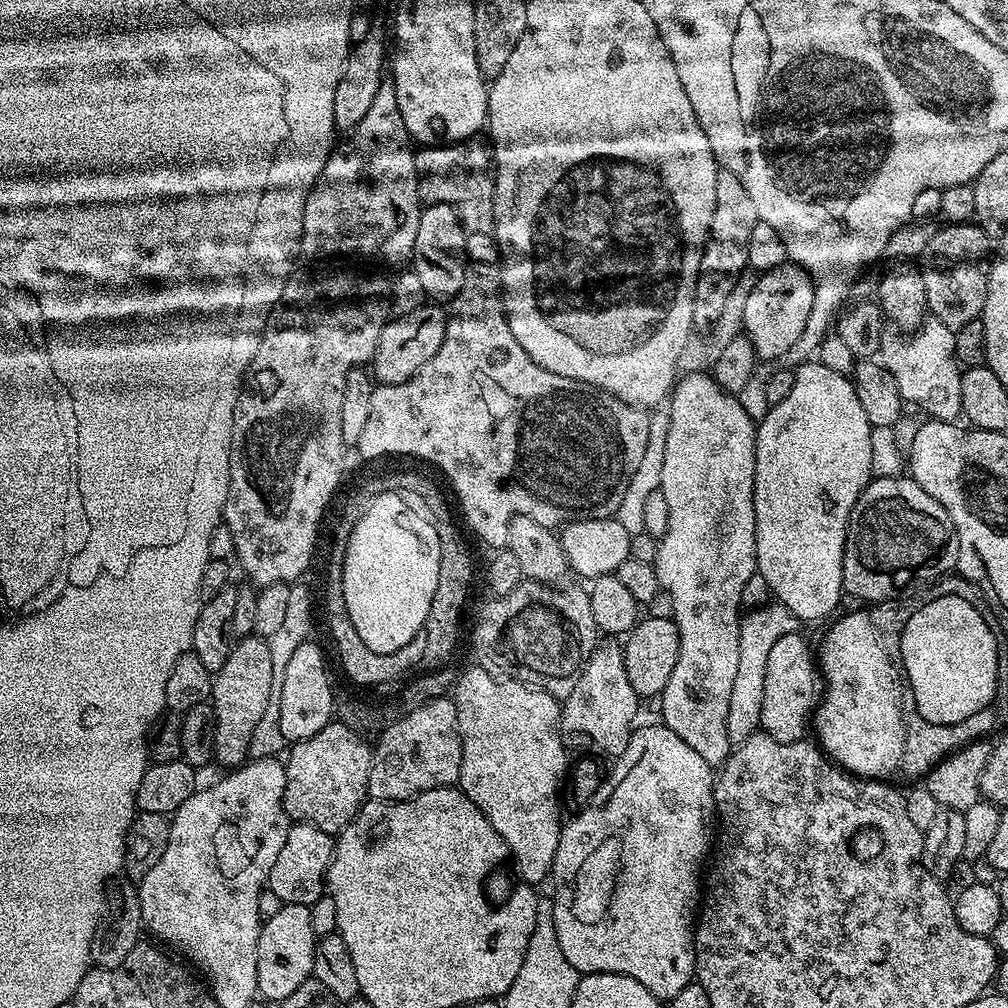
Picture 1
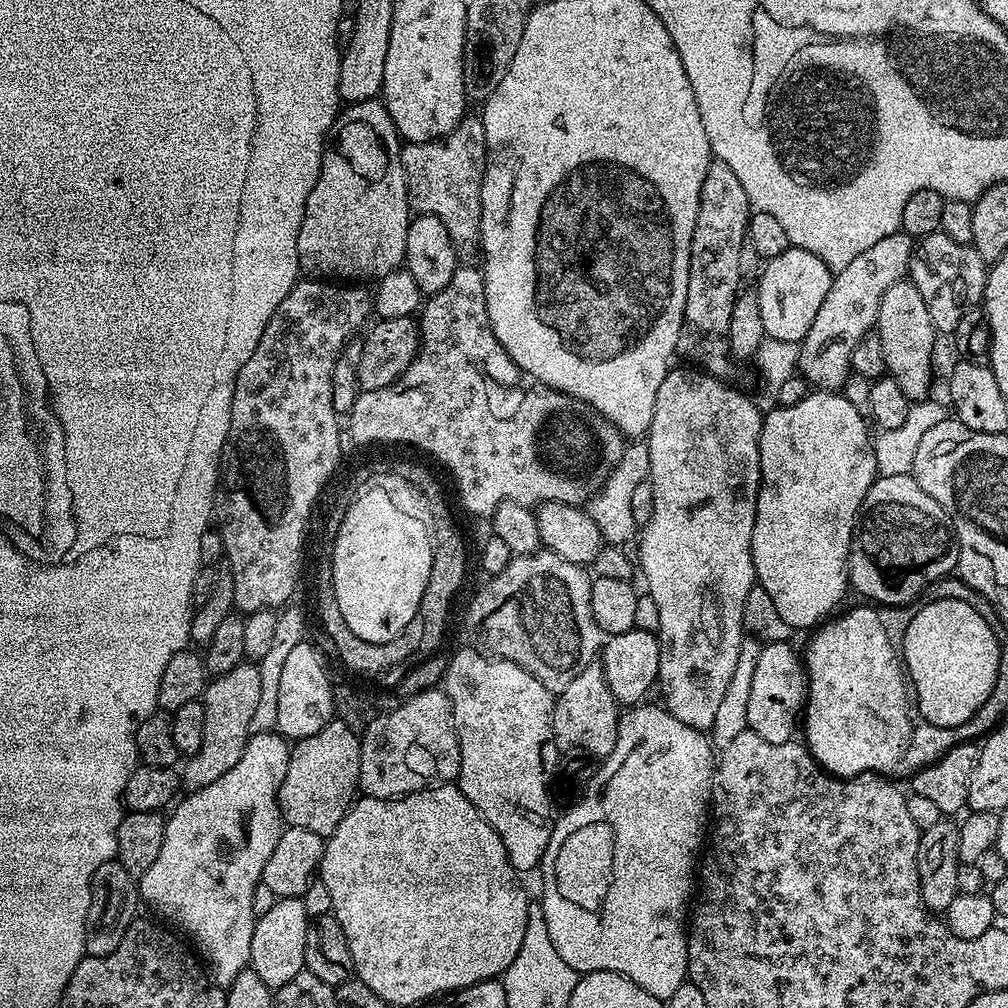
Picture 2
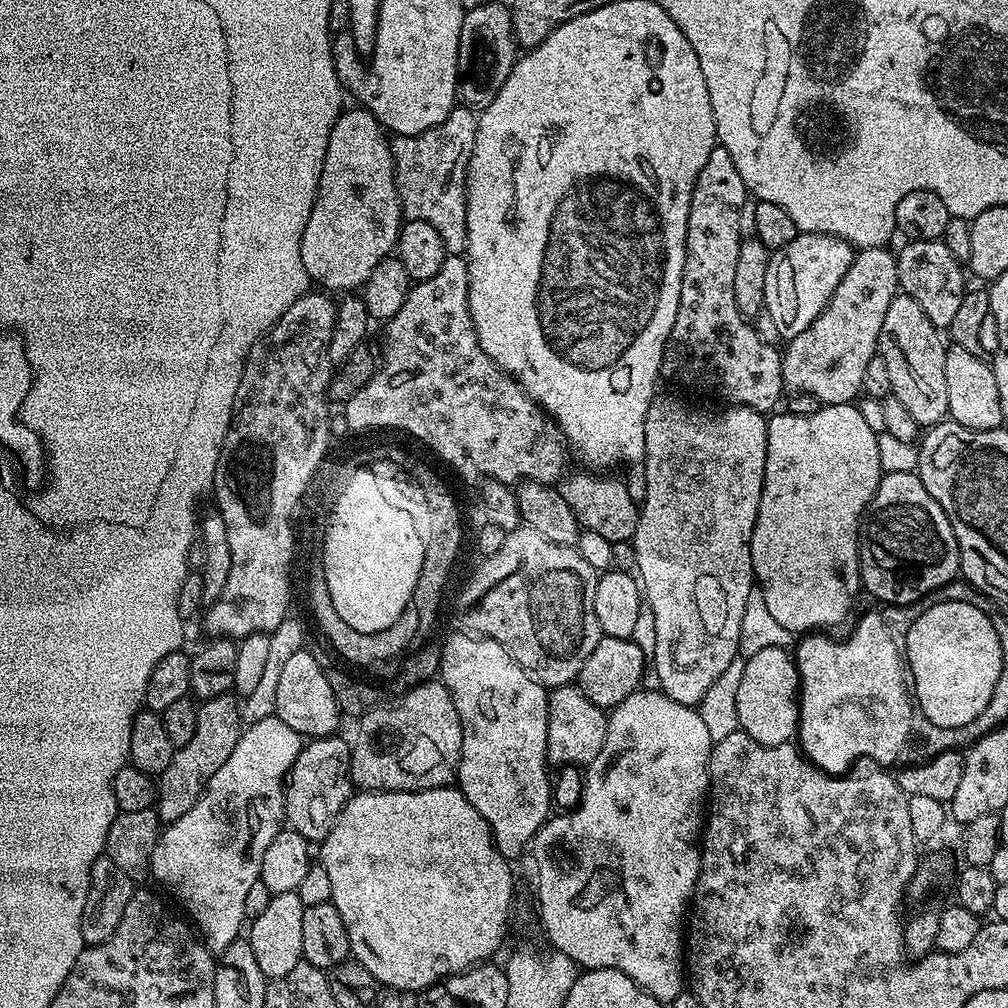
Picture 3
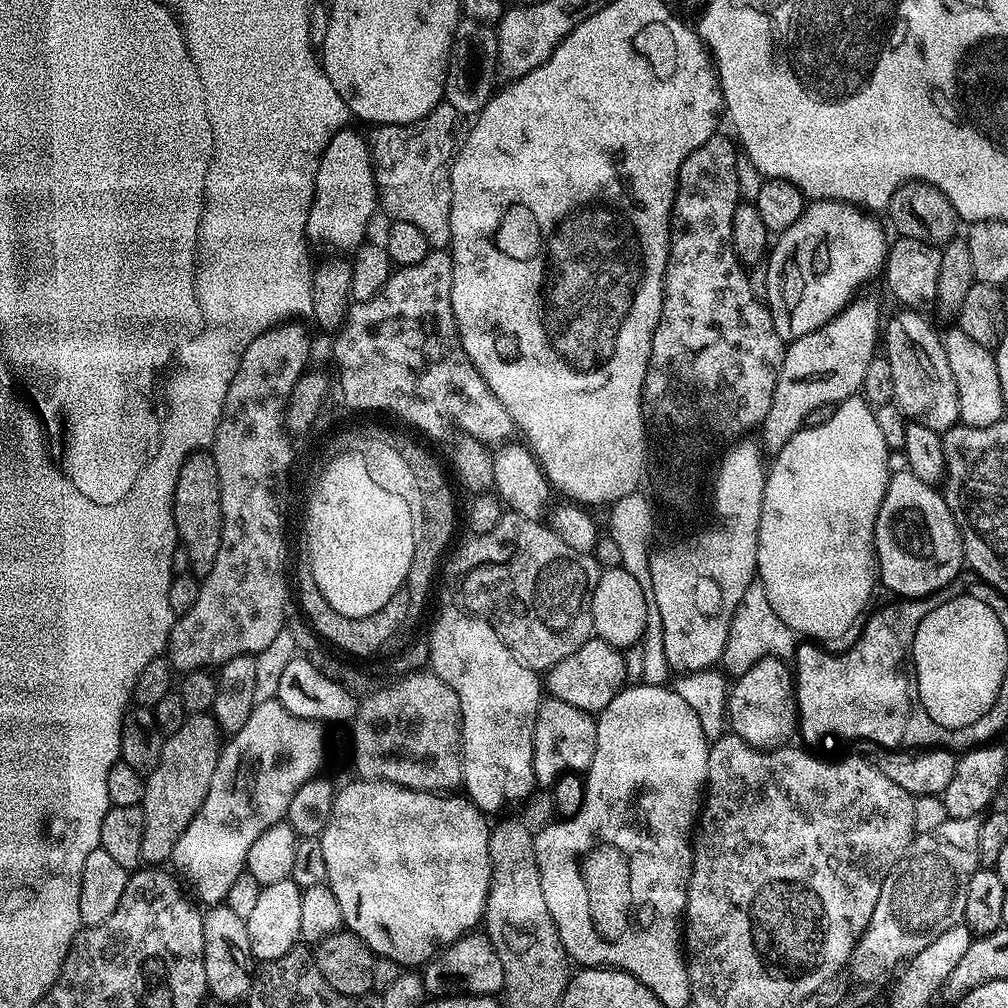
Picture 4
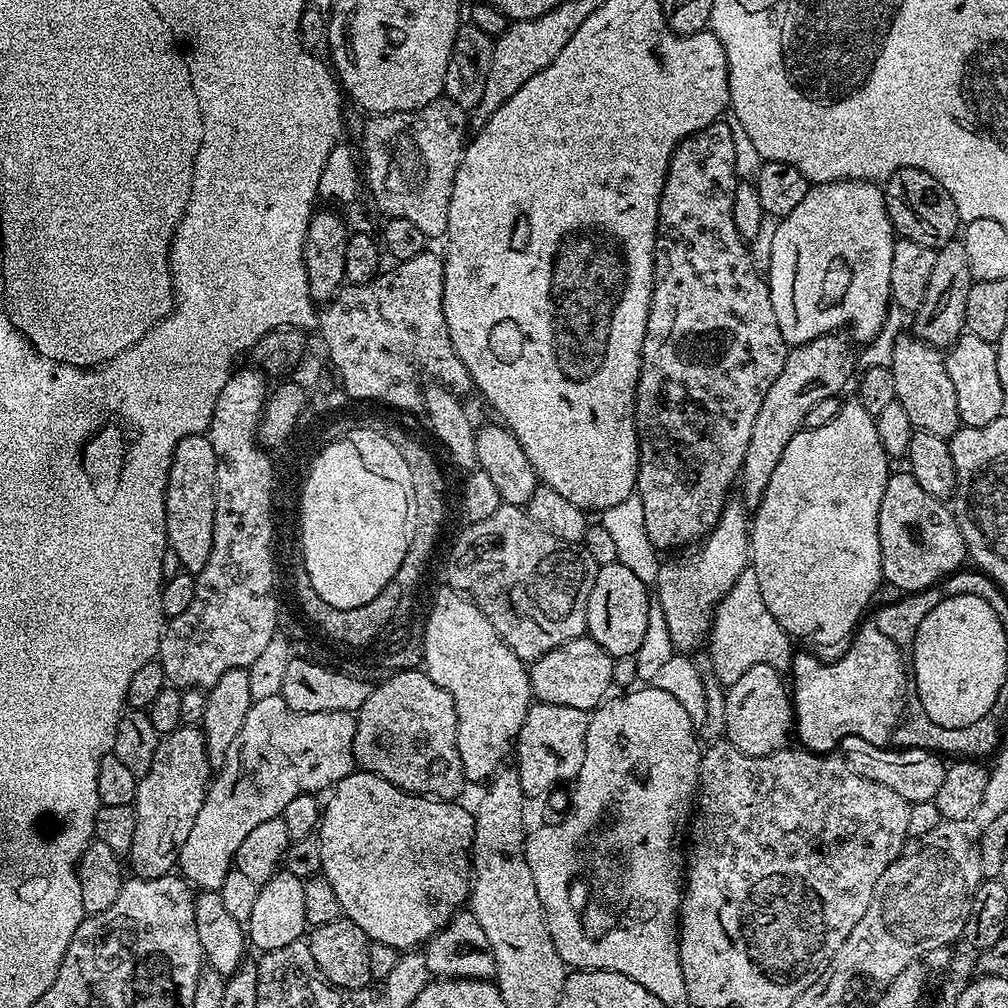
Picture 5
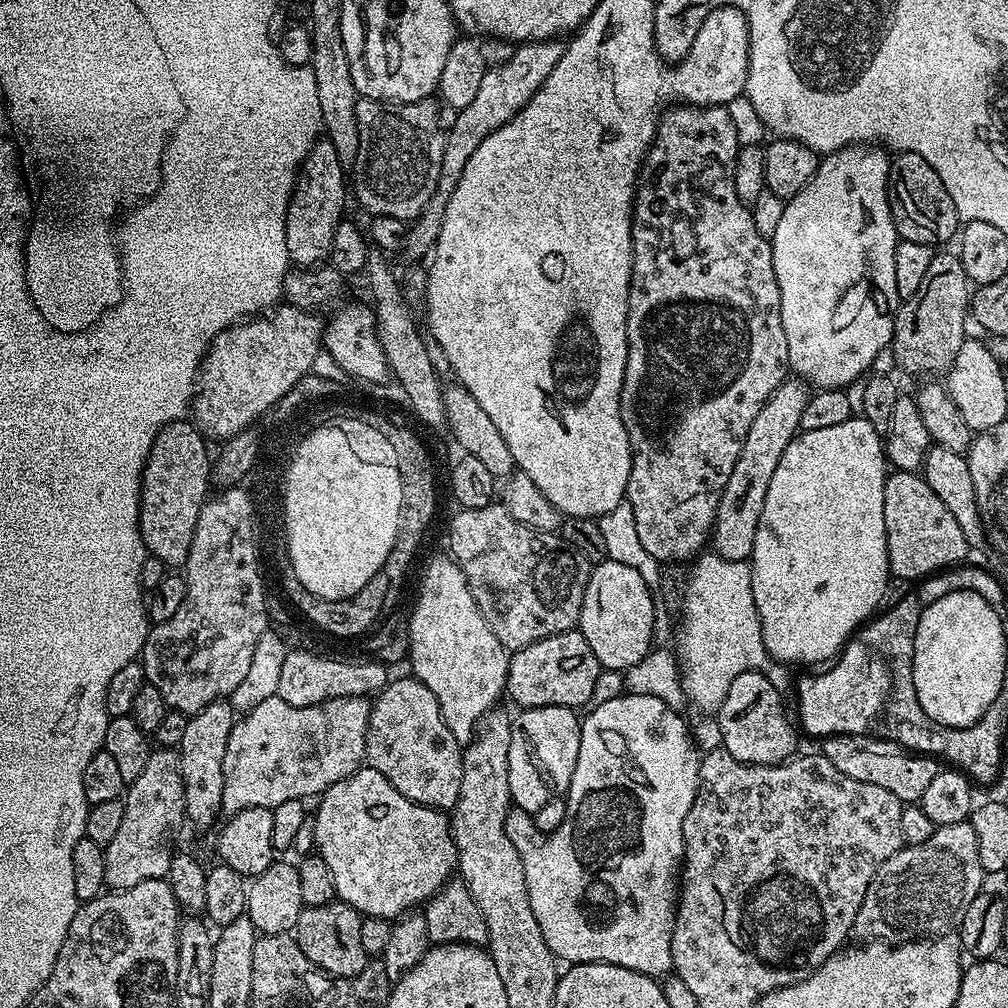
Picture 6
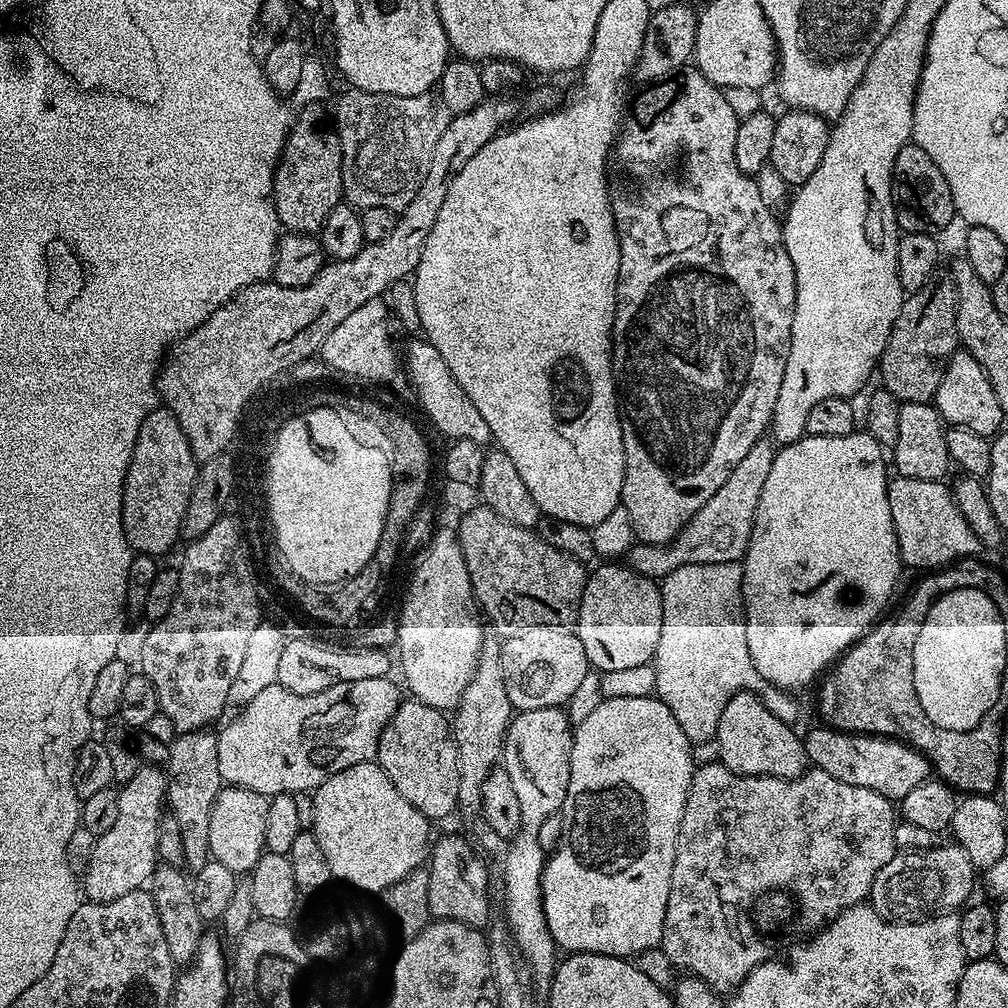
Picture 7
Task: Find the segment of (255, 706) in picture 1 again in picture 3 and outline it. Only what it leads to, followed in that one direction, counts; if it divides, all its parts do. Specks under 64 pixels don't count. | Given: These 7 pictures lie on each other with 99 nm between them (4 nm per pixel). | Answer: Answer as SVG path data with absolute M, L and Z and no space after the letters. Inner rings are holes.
M235 695L210 698L199 705L194 738L190 738L186 746L176 750L174 758L170 758L170 766L166 766L166 770L158 778L154 808L161 821L171 822L182 818L182 814L186 814L186 810L190 810L190 806L198 802L214 770L218 770L218 766L222 766L222 762L230 758L230 750L234 750L241 731L240 704Z

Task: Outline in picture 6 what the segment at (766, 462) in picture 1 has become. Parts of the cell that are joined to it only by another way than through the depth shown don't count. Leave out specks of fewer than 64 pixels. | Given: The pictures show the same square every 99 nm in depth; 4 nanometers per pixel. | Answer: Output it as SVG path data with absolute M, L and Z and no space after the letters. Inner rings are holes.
M853 418L840 423L839 426L830 426L823 430L800 432L792 439L790 446L786 446L786 454L782 454L782 462L778 462L778 470L774 470L774 478L770 478L770 490L766 490L766 502L762 502L762 518L758 518L758 534L754 534L753 552L750 557L754 606L762 622L764 649L771 654L773 660L785 666L816 664L819 660L828 659L831 661L848 643L853 633L881 607L880 599L888 588L888 580L890 581L884 513L885 479L886 457L881 433L876 432L874 426L870 426L870 422L863 418Z

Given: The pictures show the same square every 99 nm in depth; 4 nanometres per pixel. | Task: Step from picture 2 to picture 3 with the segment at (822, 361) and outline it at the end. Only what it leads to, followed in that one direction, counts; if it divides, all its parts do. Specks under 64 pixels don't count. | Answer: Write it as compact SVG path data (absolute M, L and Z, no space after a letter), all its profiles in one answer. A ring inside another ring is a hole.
M884 246L859 249L855 253L850 270L844 275L842 282L838 282L838 290L834 290L822 314L818 314L818 318L814 318L814 322L810 322L810 326L806 326L802 334L787 341L788 349L783 349L782 352L782 378L785 389L796 394L812 396L821 405L850 404L861 395L866 366L870 358L878 354L879 331L882 330L886 310L889 309L891 300L898 295L900 287L896 252L887 252L888 250Z

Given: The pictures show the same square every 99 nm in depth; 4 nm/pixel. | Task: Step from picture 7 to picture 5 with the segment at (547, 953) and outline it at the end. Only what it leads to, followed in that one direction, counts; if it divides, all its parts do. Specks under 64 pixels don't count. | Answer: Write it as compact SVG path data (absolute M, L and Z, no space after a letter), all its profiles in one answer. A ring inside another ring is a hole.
M539 702L533 703L528 709L526 718L522 722L522 730L516 736L516 743L514 745L514 767L518 775L520 776L520 785L524 791L525 797L532 798L532 796L540 796L540 798L547 797L548 793L553 788L557 787L561 782L568 782L564 780L572 780L576 775L583 773L586 768L586 730L588 729L589 713L578 710L577 708L571 708L570 706L558 706L557 704L541 704Z

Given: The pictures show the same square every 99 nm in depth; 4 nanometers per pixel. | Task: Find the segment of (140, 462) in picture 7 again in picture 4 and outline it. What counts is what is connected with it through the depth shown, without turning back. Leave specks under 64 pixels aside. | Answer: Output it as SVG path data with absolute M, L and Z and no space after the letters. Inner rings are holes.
M207 451L189 457L178 478L174 492L174 522L182 552L188 555L191 575L203 578L210 574L218 546L222 542L222 506L220 505L220 479L214 458Z

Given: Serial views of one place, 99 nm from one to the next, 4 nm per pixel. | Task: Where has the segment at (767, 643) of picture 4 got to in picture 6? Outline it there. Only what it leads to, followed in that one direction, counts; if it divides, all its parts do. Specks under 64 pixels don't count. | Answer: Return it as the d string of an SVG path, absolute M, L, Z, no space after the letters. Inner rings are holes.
M701 555L692 564L697 563L689 570L688 581L684 584L684 617L678 620L678 659L685 701L700 712L716 714L722 702L726 702L726 690L730 690L738 674L763 672L772 685L783 689L789 669L773 660L764 649L762 622L754 606L751 563L707 555Z

